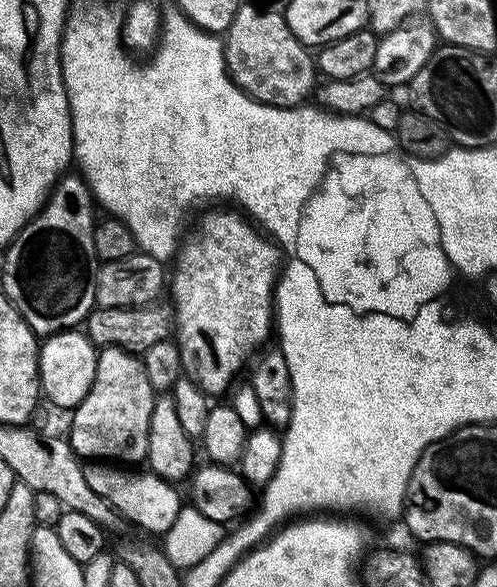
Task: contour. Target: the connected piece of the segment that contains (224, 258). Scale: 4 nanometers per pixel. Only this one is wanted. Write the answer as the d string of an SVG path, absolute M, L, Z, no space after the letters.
M213 209L203 214L197 230L186 239L185 246L184 241L180 246L181 254L179 249L173 269L171 265L171 313L175 318L175 342L181 368L207 395L223 392L236 379L245 360L268 339L269 333L271 337L275 325L275 290L283 265L282 258L277 258L278 246L256 224L237 213L229 209Z

